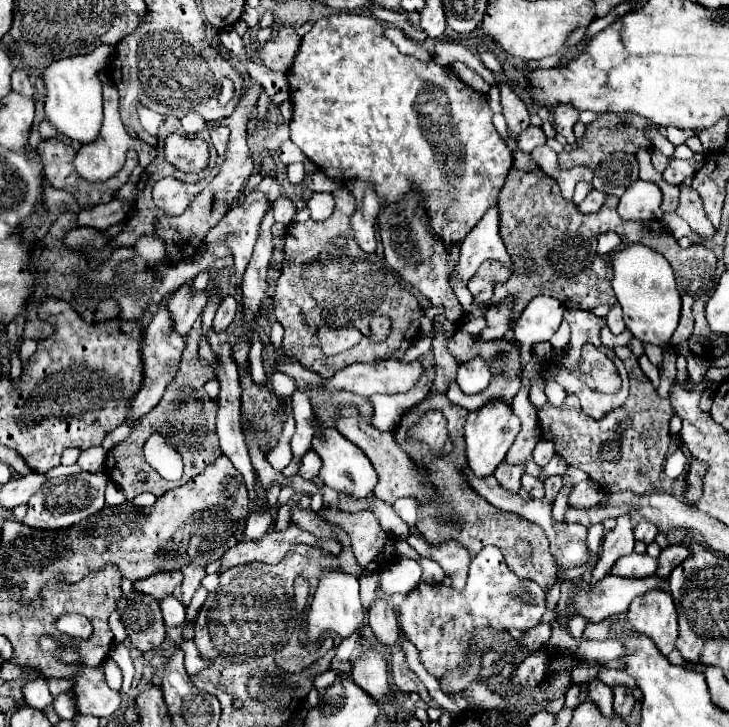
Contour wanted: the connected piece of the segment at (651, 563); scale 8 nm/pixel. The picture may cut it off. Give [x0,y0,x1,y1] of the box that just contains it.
[609,555,657,579]

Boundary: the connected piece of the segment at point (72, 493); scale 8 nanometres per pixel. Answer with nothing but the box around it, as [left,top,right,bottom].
[23,473,105,531]

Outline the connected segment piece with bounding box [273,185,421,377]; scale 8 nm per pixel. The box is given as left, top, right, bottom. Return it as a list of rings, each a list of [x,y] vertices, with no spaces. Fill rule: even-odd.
[[[341,185],[339,189],[333,191],[333,197],[337,199],[335,205],[335,213],[329,217],[329,221],[325,223],[313,223],[311,219],[305,223],[297,223],[297,225],[289,225],[287,227],[287,235],[285,235],[285,257],[287,257],[287,265],[283,263],[283,271],[281,277],[277,281],[275,287],[275,303],[273,303],[273,317],[275,321],[279,321],[285,329],[285,337],[283,343],[293,345],[301,355],[299,361],[319,373],[321,377],[333,377],[337,371],[341,371],[343,367],[349,367],[357,361],[381,361],[381,359],[403,359],[407,349],[417,341],[413,337],[419,335],[421,327],[419,327],[419,317],[421,317],[421,309],[419,309],[419,301],[415,301],[415,295],[403,287],[403,283],[399,283],[397,275],[385,265],[377,253],[365,253],[363,249],[357,247],[355,239],[351,237],[351,229],[349,229],[349,217],[355,211],[355,197],[353,193]],[[345,235],[345,247],[337,247],[333,245],[335,237],[343,237]],[[373,315],[387,315],[391,317],[391,337],[385,341],[385,347],[363,347],[363,351],[359,355],[353,355],[353,349],[335,355],[335,357],[325,357],[321,347],[319,347],[319,327],[331,327],[331,329],[339,329],[339,327],[357,327],[365,337],[369,335],[369,321]]]

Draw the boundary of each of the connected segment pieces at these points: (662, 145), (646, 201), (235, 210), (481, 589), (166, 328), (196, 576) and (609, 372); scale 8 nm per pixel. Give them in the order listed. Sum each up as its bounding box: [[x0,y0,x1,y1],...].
[[645,128,675,158],[619,181,663,219],[207,193,269,285],[399,545,545,679],[129,307,183,419],[181,565,207,607],[579,343,621,393]]

